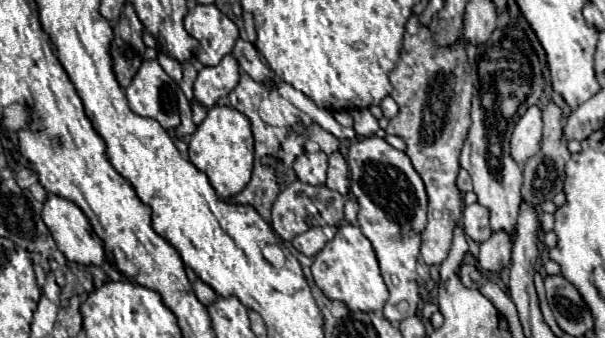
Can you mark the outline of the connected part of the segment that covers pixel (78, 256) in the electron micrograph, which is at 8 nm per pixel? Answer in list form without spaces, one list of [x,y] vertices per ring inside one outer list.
[[[47,194],[41,218],[47,224],[51,236],[55,238],[59,250],[65,254],[67,260],[77,262],[77,264],[97,264],[97,266],[105,260],[101,238],[93,232],[89,220],[85,218],[85,214],[81,212],[81,208],[75,202],[61,198],[61,196],[55,196],[55,194]]]

